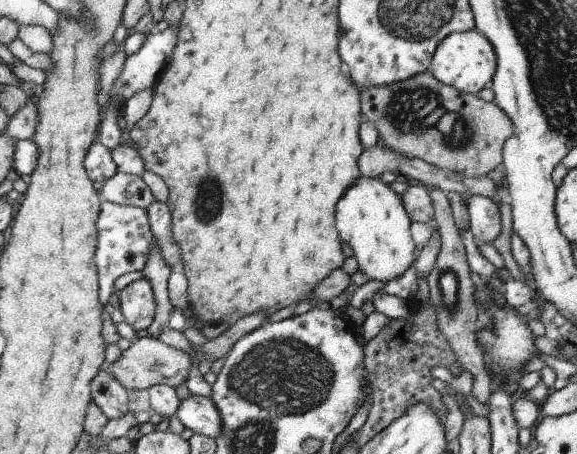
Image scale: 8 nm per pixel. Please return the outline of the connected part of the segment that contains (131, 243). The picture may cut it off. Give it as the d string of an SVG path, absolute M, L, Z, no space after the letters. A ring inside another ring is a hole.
M103 200L100 214L97 220L98 240L94 260L98 269L99 299L104 305L108 305L109 296L114 291L113 283L124 273L130 271L142 271L146 266L146 255L149 253L151 246L155 244L154 235L152 234L149 216L146 209L137 206L122 206Z

